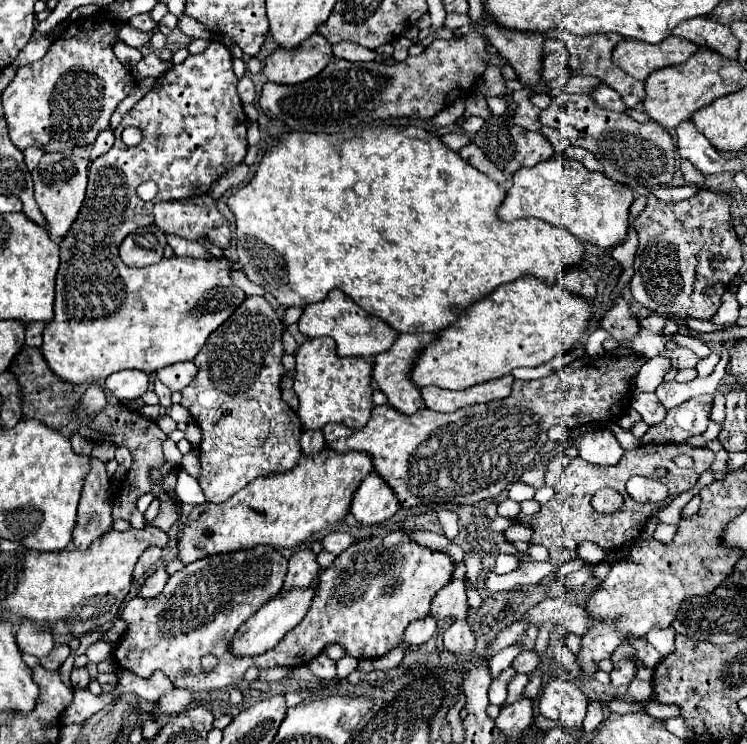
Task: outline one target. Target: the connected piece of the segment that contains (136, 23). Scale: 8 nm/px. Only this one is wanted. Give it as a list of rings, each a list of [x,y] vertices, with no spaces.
[[[142,13],[142,15],[134,15],[130,19],[130,25],[136,27],[136,29],[140,29],[140,31],[150,31],[150,29],[156,27],[156,21],[152,21],[150,13]]]

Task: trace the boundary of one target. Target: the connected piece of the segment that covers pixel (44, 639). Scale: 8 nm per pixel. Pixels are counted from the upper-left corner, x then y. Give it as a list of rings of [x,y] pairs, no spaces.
[[[22,621],[20,629],[16,633],[16,643],[22,653],[30,653],[38,659],[46,657],[54,647],[54,639],[52,639],[50,631],[36,623],[30,623],[30,621]]]

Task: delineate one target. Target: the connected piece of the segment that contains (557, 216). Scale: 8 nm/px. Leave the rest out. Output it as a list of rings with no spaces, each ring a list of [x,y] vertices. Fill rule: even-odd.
[[[550,157],[536,167],[522,167],[512,175],[512,187],[506,193],[498,215],[502,221],[536,217],[570,231],[580,241],[612,249],[628,237],[632,201],[632,191],[616,185],[604,173],[588,171],[584,165],[568,157]]]

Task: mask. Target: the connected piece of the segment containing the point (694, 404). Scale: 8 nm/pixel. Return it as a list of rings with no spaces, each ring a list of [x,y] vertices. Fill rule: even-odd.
[[[698,395],[682,403],[680,407],[668,409],[664,423],[656,427],[648,427],[641,442],[643,444],[684,443],[692,435],[700,435],[706,431],[712,411],[712,395]]]

